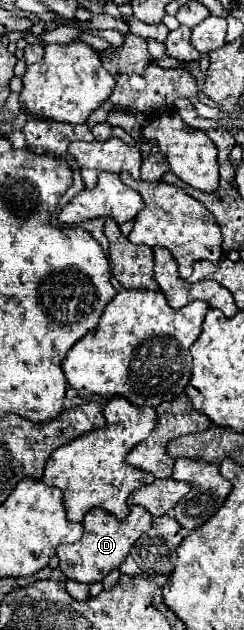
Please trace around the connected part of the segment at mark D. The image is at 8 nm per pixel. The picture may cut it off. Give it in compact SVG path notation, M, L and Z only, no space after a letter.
M134 505L130 507L128 517L124 521L118 521L114 515L110 515L104 509L102 511L92 509L86 513L82 525L84 525L82 539L72 545L60 545L56 549L56 555L60 559L60 571L66 575L66 579L90 585L90 583L102 581L112 569L118 569L124 563L136 539L152 527L152 515L144 507Z

